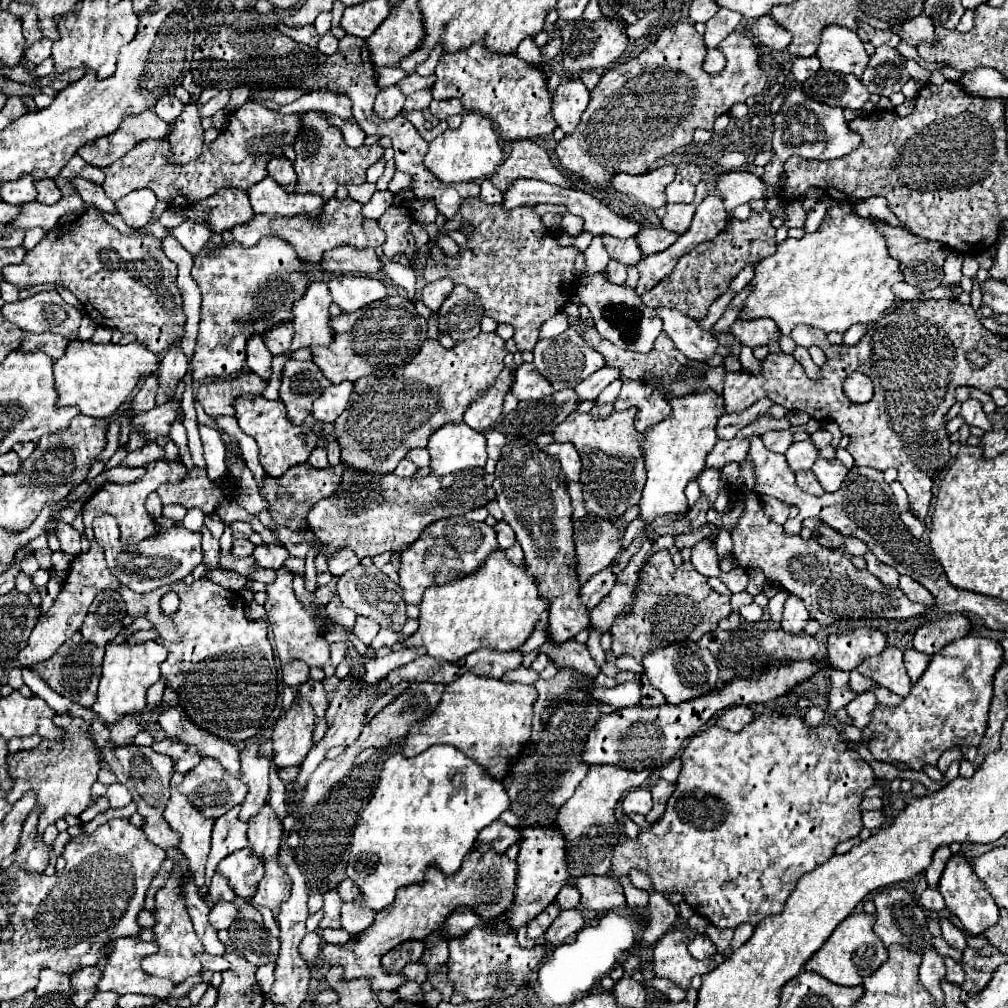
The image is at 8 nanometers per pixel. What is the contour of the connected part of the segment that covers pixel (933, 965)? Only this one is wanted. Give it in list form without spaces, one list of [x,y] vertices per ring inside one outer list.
[[[933,947],[923,953],[923,963],[919,967],[919,977],[921,977],[921,983],[935,997],[935,1005],[943,1007],[941,1005],[941,987],[939,987],[939,983],[945,977],[945,963]]]

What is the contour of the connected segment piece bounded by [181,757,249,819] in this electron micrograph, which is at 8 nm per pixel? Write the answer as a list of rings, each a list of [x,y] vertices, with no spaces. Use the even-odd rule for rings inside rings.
[[[203,757],[181,783],[181,793],[189,795],[197,809],[201,809],[209,819],[217,819],[231,807],[239,805],[247,791],[249,787],[245,783],[231,777],[217,759],[209,757]]]

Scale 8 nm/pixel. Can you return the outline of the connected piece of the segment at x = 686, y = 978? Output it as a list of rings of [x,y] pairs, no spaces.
[[[671,929],[653,947],[655,975],[673,981],[685,991],[691,987],[691,979],[695,975],[705,975],[725,961],[723,953],[715,953],[713,957],[707,959],[693,959],[691,953],[687,951],[689,941],[691,939],[687,931]]]

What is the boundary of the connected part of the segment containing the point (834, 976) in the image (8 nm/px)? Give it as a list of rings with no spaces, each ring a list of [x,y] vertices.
[[[867,913],[849,915],[831,933],[825,945],[809,959],[805,969],[815,971],[837,985],[845,985],[845,987],[861,985],[861,979],[865,979],[865,975],[871,975],[875,969],[879,969],[887,961],[887,949],[881,943],[881,939],[873,933],[873,923],[875,923],[875,915],[867,915]]]

